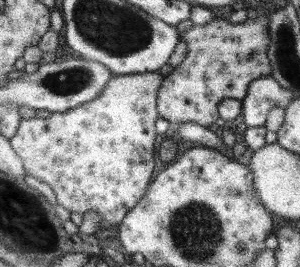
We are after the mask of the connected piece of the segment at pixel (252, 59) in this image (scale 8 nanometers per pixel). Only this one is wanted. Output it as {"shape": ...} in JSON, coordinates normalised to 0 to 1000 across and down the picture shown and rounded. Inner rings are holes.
{"shape":[[[717,64],[703,86],[643,94],[593,124],[597,146],[623,169],[623,202],[563,281],[543,288],[523,333],[523,416],[563,461],[643,457],[690,479],[723,453],[723,390],[737,375],[777,367],[803,378],[843,300],[903,273],[890,225],[893,64],[823,71],[783,94]]]}

